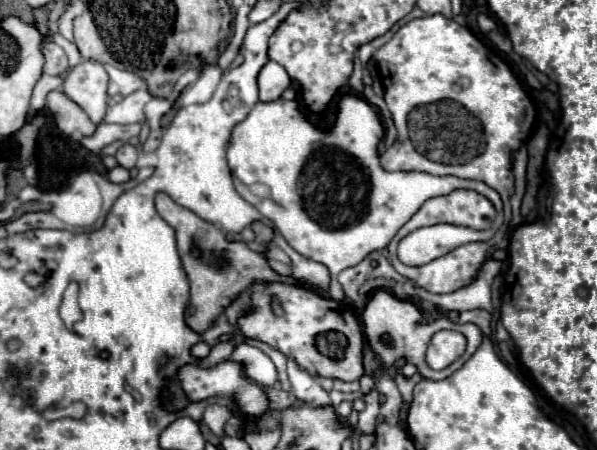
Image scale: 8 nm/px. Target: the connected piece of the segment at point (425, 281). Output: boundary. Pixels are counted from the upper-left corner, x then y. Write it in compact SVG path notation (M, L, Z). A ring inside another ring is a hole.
M496 237L490 239L490 241L484 241L484 243L466 243L466 245L456 247L456 249L450 251L448 255L444 255L444 257L440 257L440 259L434 259L432 263L422 265L422 267L408 267L408 265L400 263L398 257L396 257L396 247L398 247L398 245L390 243L390 245L388 245L388 259L390 259L392 267L394 267L400 275L412 279L418 287L422 287L422 289L426 289L426 291L430 291L430 293L450 293L450 291L456 291L458 287L464 287L466 283L470 283L470 281L478 275L478 271L482 269L484 261L486 261L488 249L490 249L492 245L496 245L496 243L498 243Z

